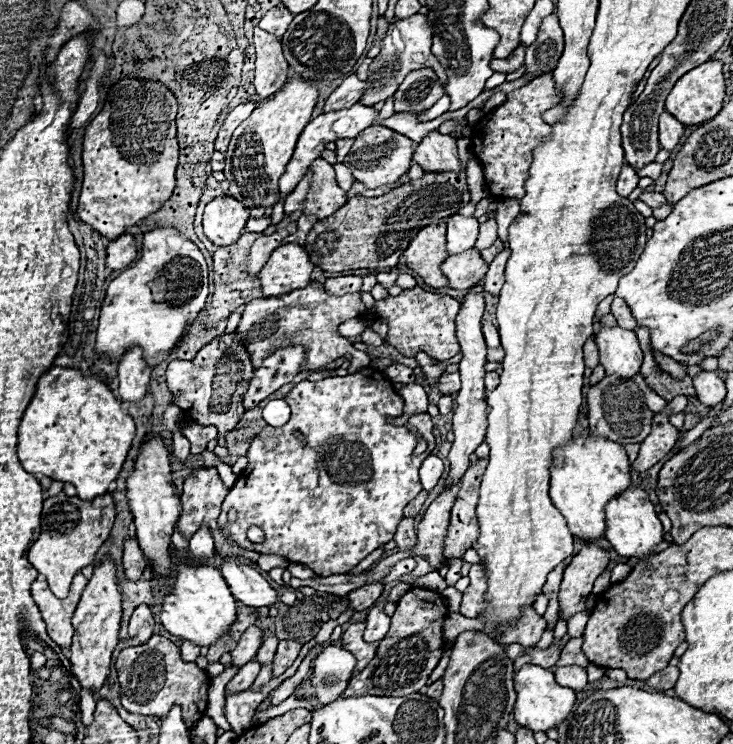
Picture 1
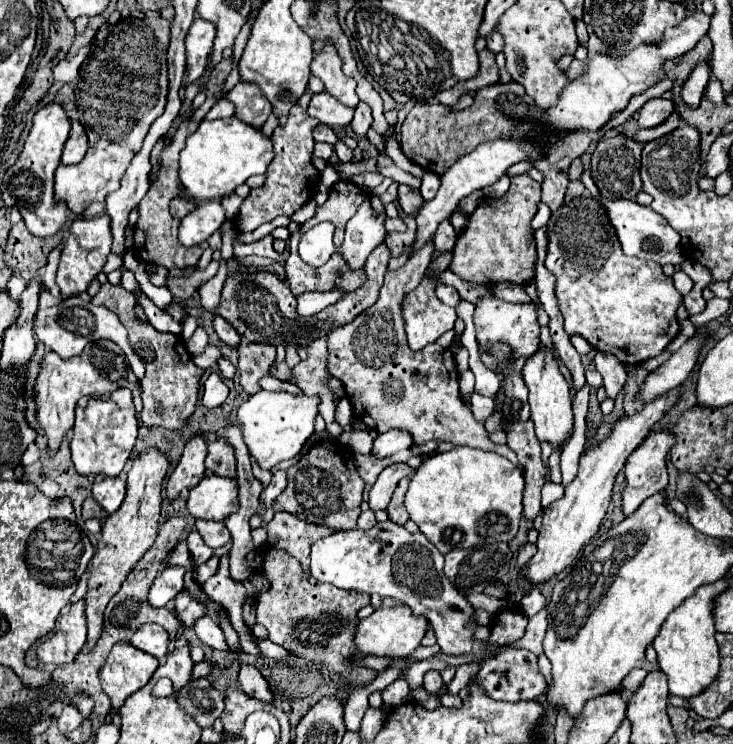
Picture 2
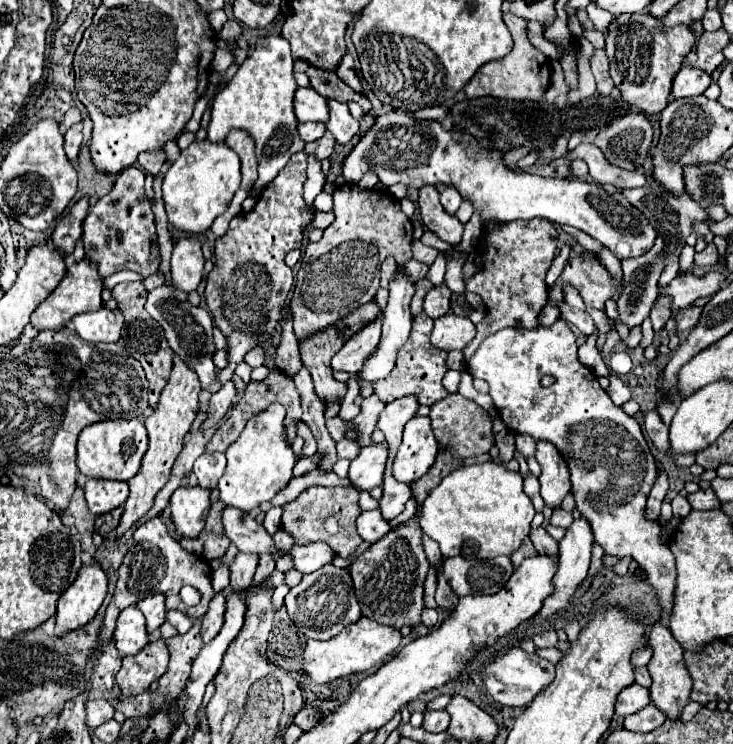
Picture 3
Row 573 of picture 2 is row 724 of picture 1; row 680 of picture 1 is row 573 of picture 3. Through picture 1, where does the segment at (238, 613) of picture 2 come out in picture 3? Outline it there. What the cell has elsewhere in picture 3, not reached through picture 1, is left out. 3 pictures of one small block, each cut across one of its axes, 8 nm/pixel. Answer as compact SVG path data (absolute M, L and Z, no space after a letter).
M222 564L212 572L212 588L214 592L224 592L228 588L230 578L228 578L228 568L222 568Z

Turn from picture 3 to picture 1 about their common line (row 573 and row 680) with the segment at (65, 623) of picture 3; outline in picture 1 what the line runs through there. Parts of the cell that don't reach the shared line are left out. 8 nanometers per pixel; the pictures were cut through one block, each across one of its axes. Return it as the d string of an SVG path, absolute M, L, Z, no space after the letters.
M104 558L92 572L92 578L88 580L82 598L78 602L78 608L72 618L74 626L74 638L70 646L70 662L72 672L82 684L82 688L88 688L90 692L96 692L102 688L104 680L110 674L110 660L112 652L118 644L118 630L120 630L120 618L122 618L122 594L118 590L116 582L116 564L112 558Z

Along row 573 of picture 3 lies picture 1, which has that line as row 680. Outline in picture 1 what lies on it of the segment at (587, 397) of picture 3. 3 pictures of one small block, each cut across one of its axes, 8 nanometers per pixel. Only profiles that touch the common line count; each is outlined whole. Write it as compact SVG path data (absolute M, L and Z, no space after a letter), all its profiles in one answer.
M666 666L664 668L664 674L658 672L658 674L650 676L646 680L646 684L650 688L656 688L656 690L670 690L670 688L674 688L676 680L678 680L678 668L676 666Z

